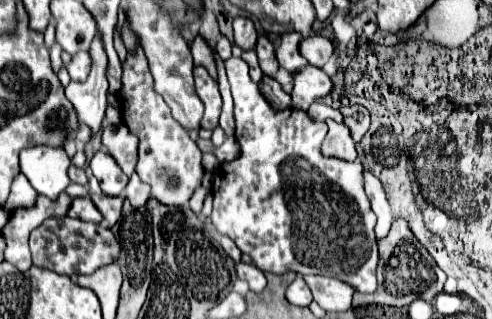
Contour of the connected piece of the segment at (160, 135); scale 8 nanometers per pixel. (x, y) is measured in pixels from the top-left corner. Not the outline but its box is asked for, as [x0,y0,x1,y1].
[118,40,202,206]

